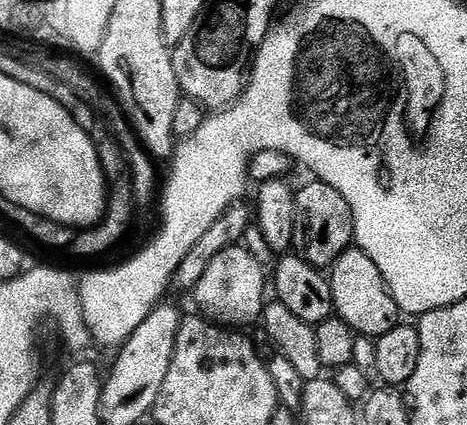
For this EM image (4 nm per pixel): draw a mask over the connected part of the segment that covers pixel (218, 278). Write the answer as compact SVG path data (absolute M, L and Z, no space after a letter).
M242 245L228 247L223 250L207 266L206 273L202 275L202 280L196 286L196 290L192 293L196 298L196 303L201 314L208 320L216 323L217 326L223 326L229 329L244 329L244 326L256 322L263 316L263 310L266 306L266 298L264 299L264 283L266 287L266 275L262 273L262 267L257 259Z

